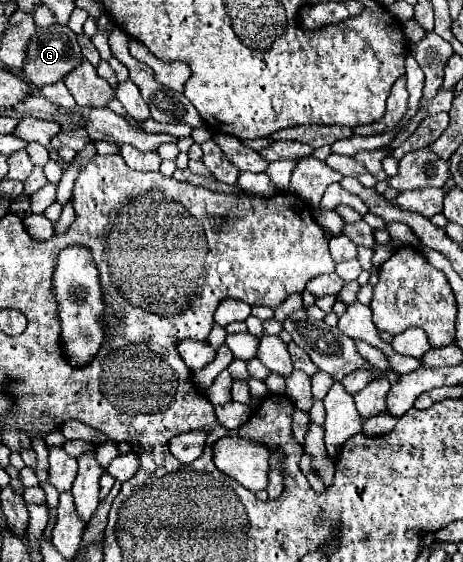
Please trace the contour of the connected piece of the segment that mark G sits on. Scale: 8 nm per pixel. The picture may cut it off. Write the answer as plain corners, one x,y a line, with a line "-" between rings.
52,25
52,27
38,27
34,37
28,41
28,51
26,51
26,63
22,67
24,77
34,85
34,87
44,87
50,83
58,83
66,73
70,73
78,61
82,61
82,53
76,41
76,33
68,27
62,25

